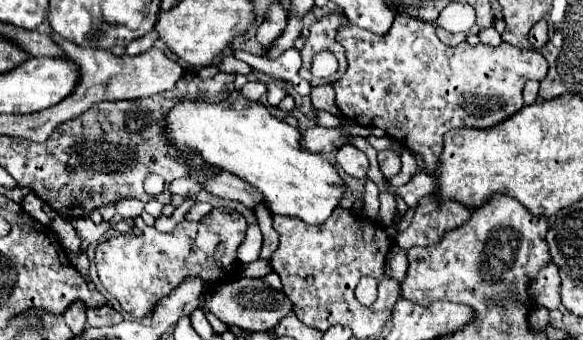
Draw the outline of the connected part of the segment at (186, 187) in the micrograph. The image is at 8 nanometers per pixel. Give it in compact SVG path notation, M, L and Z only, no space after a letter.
M179 178L179 180L175 180L169 188L171 188L173 194L187 198L187 196L199 194L199 192L203 190L203 182L197 182L197 180L193 180L193 178Z

